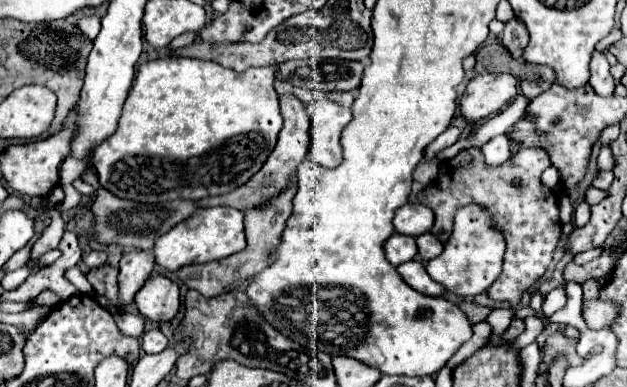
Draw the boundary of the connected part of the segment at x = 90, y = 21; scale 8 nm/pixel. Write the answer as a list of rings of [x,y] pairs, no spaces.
[[[83,17],[83,19],[79,19],[77,27],[79,27],[87,37],[95,39],[97,33],[99,33],[99,29],[101,29],[101,19],[99,19],[99,17]]]

